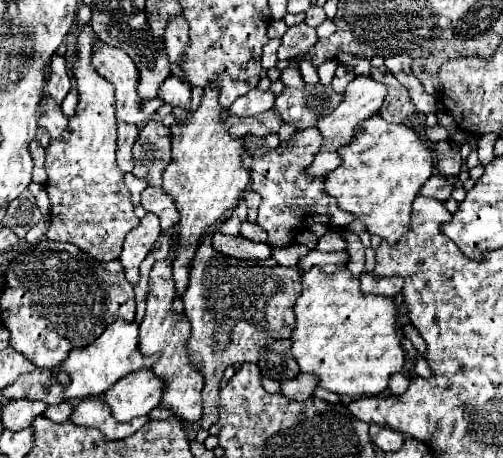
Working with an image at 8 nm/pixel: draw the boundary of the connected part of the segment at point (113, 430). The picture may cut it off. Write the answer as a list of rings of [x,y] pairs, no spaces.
[[[90,398],[88,402],[80,400],[76,404],[70,420],[78,426],[98,428],[106,438],[118,440],[118,438],[126,438],[126,436],[134,434],[136,430],[140,430],[150,418],[140,416],[140,418],[134,418],[132,422],[116,422],[116,418],[112,418],[112,412],[108,410],[108,406],[104,406],[102,400]]]

